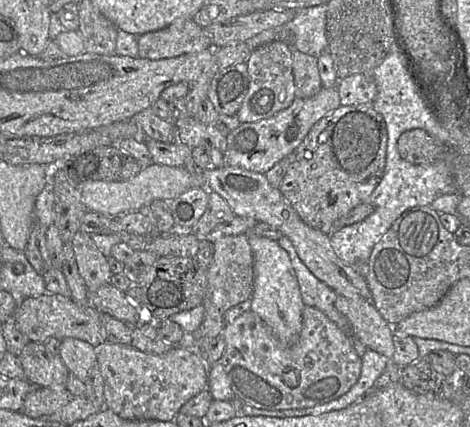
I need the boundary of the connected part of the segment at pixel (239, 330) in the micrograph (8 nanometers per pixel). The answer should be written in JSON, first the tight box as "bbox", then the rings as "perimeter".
{"bbox":[218,307,362,410],"perimeter":[[[304,307],[302,328],[294,344],[281,344],[266,323],[251,310],[226,324],[222,334],[226,347],[218,363],[224,367],[235,397],[256,409],[297,410],[325,404],[347,393],[360,377],[362,359],[352,341],[323,312],[314,307]]]}

